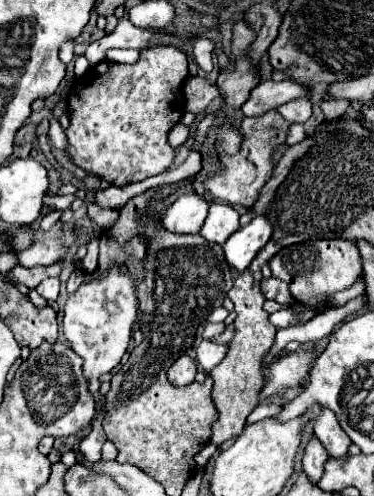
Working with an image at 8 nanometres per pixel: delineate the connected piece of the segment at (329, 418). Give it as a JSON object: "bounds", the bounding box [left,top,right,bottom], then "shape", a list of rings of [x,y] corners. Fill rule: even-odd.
{"bounds":[313,406,351,458],"shape":[[[321,406],[321,412],[313,420],[313,424],[315,424],[315,428],[313,428],[315,430],[315,436],[323,442],[323,446],[329,452],[329,456],[341,458],[341,456],[347,454],[347,448],[349,448],[351,440],[343,432],[343,428],[339,426],[335,414],[327,406]]]}

